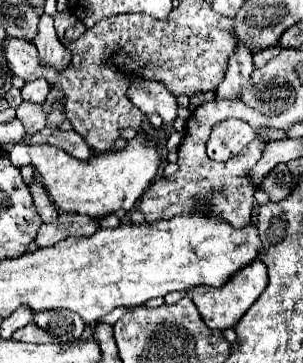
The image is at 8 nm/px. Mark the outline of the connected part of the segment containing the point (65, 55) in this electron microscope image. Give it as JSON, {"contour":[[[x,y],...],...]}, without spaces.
{"contour":[[[40,16],[38,38],[34,40],[34,46],[38,48],[40,62],[44,66],[52,66],[54,70],[64,70],[72,60],[70,50],[66,50],[56,36],[52,16]]]}

